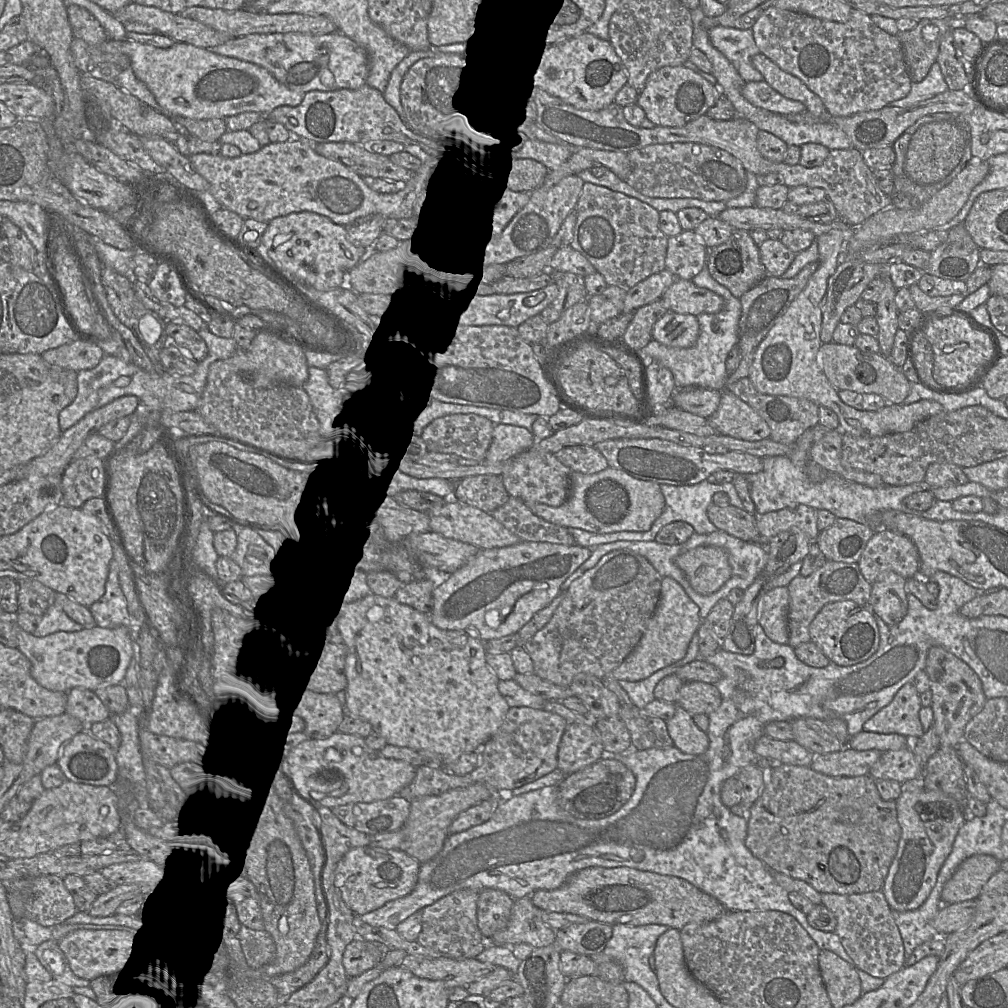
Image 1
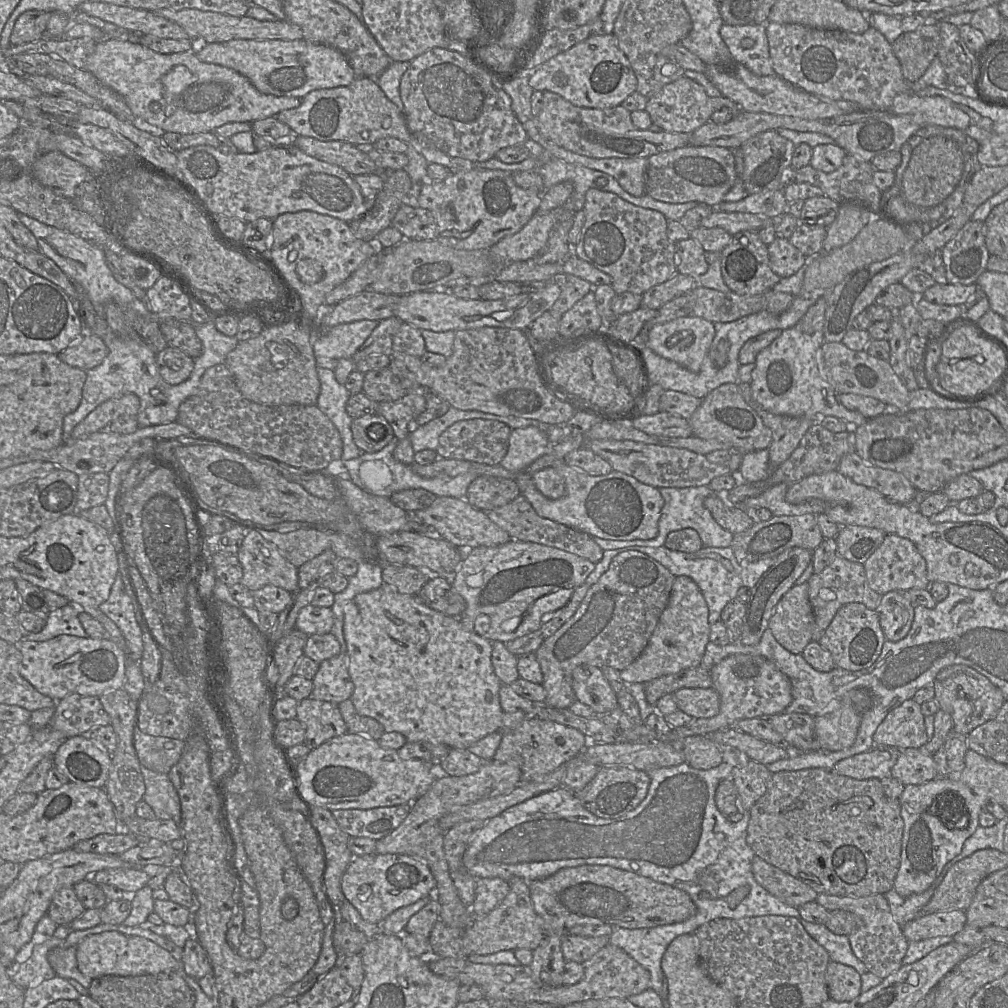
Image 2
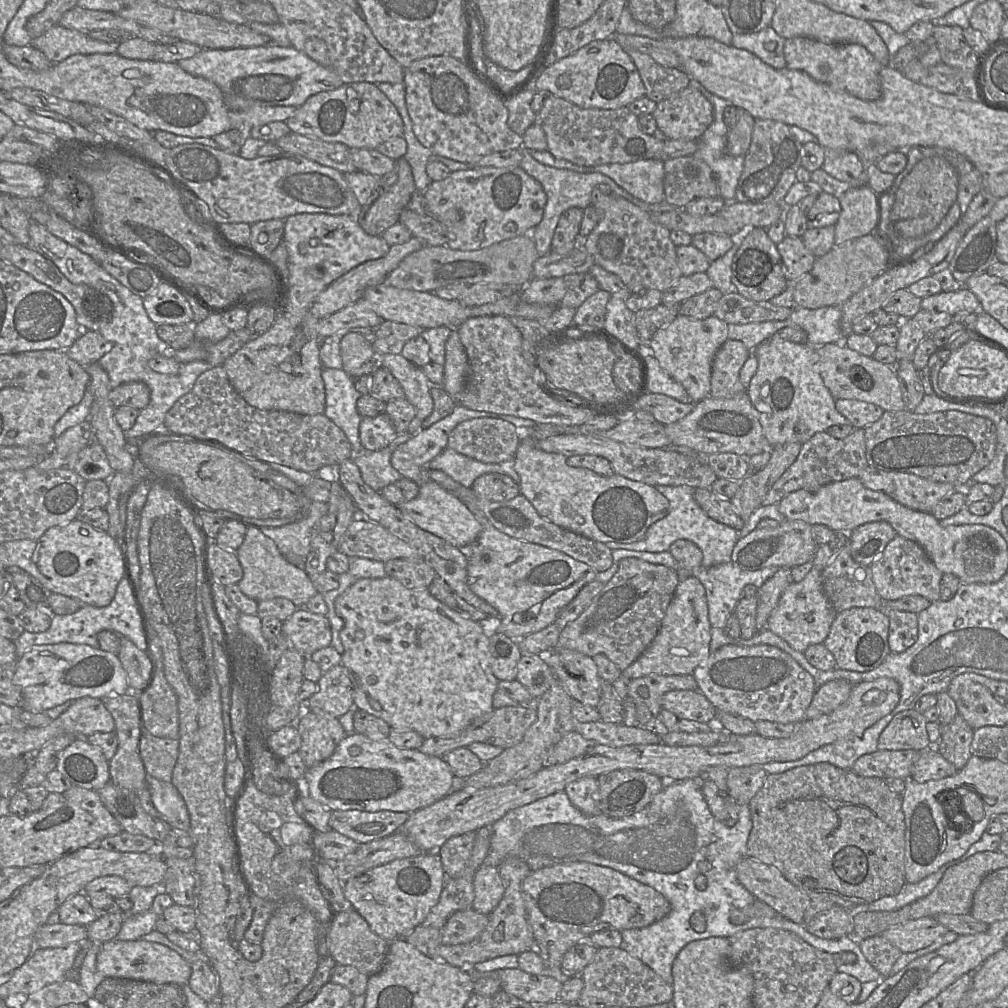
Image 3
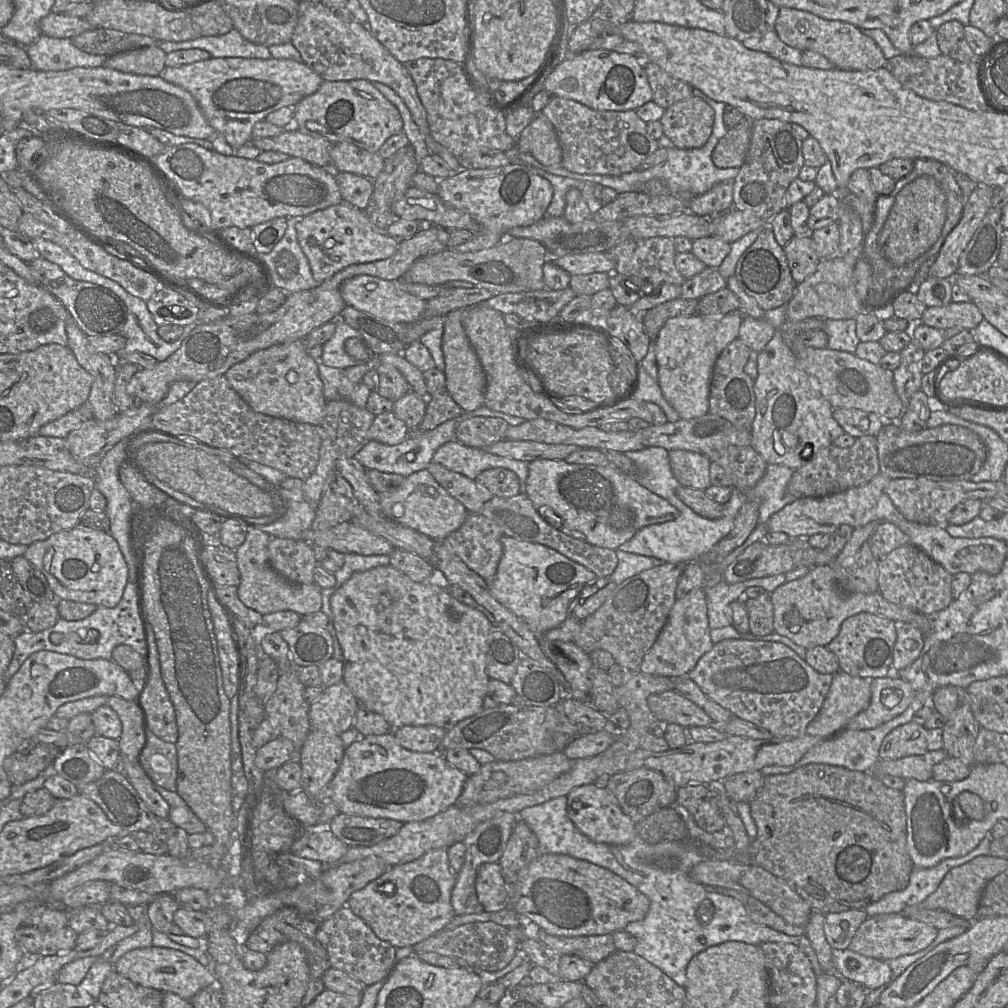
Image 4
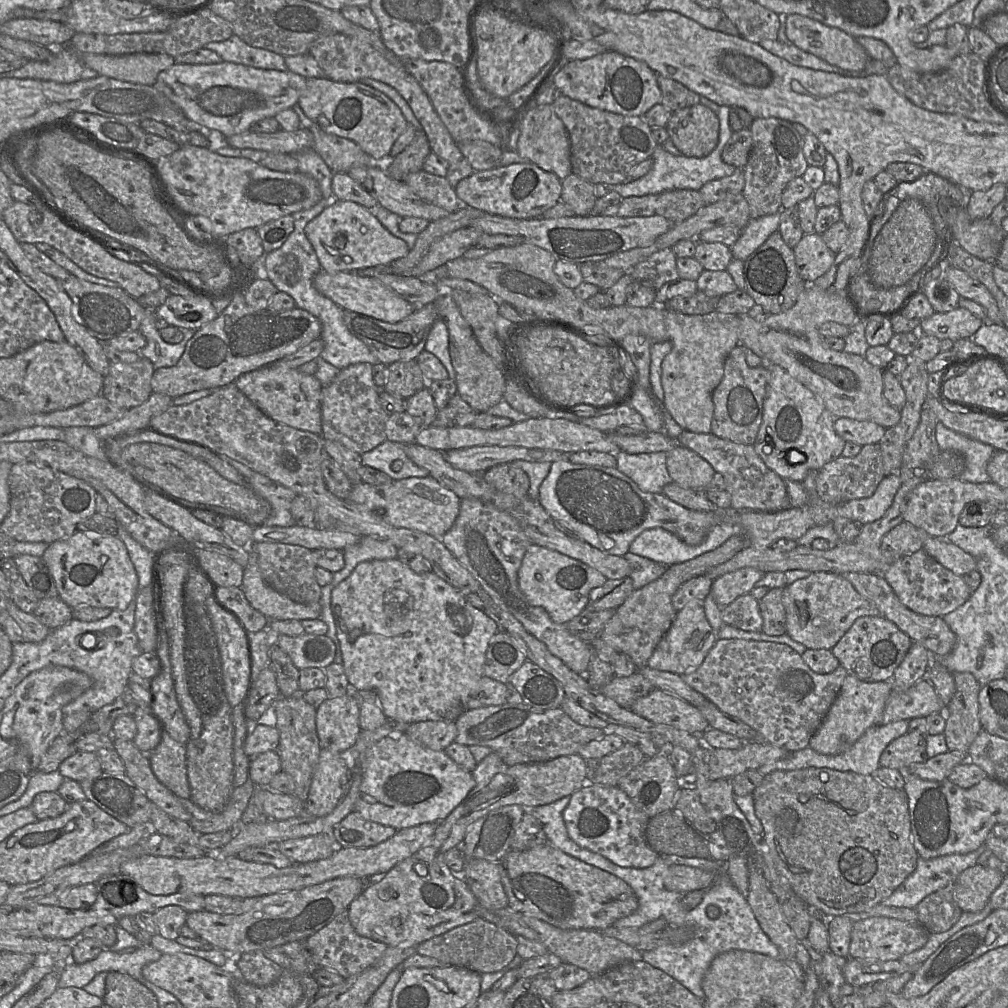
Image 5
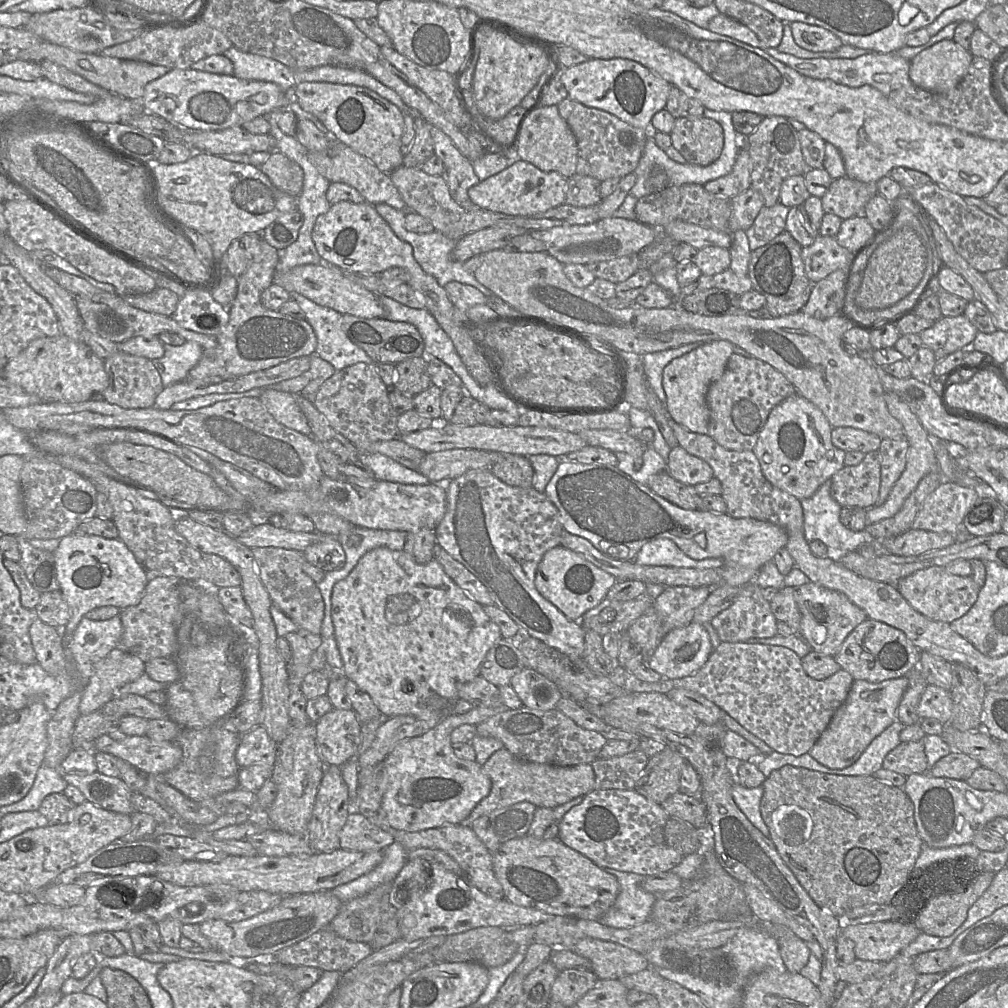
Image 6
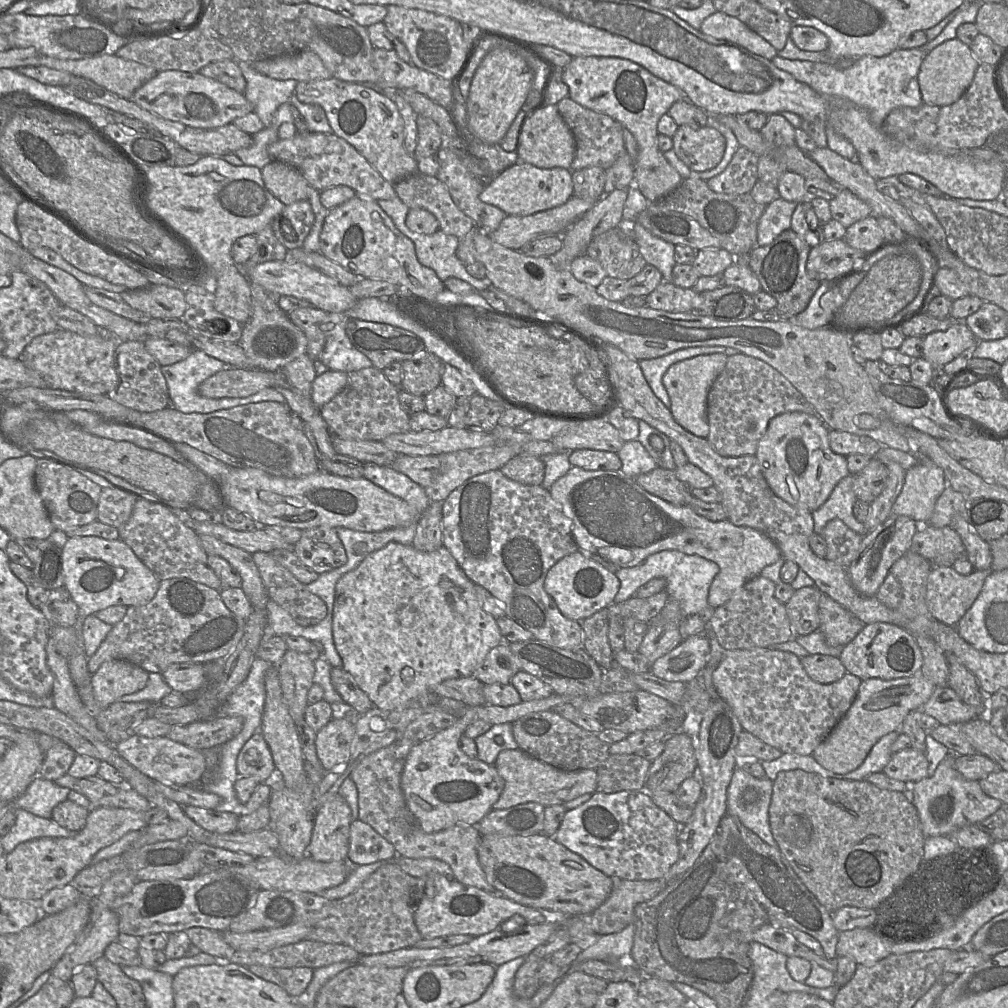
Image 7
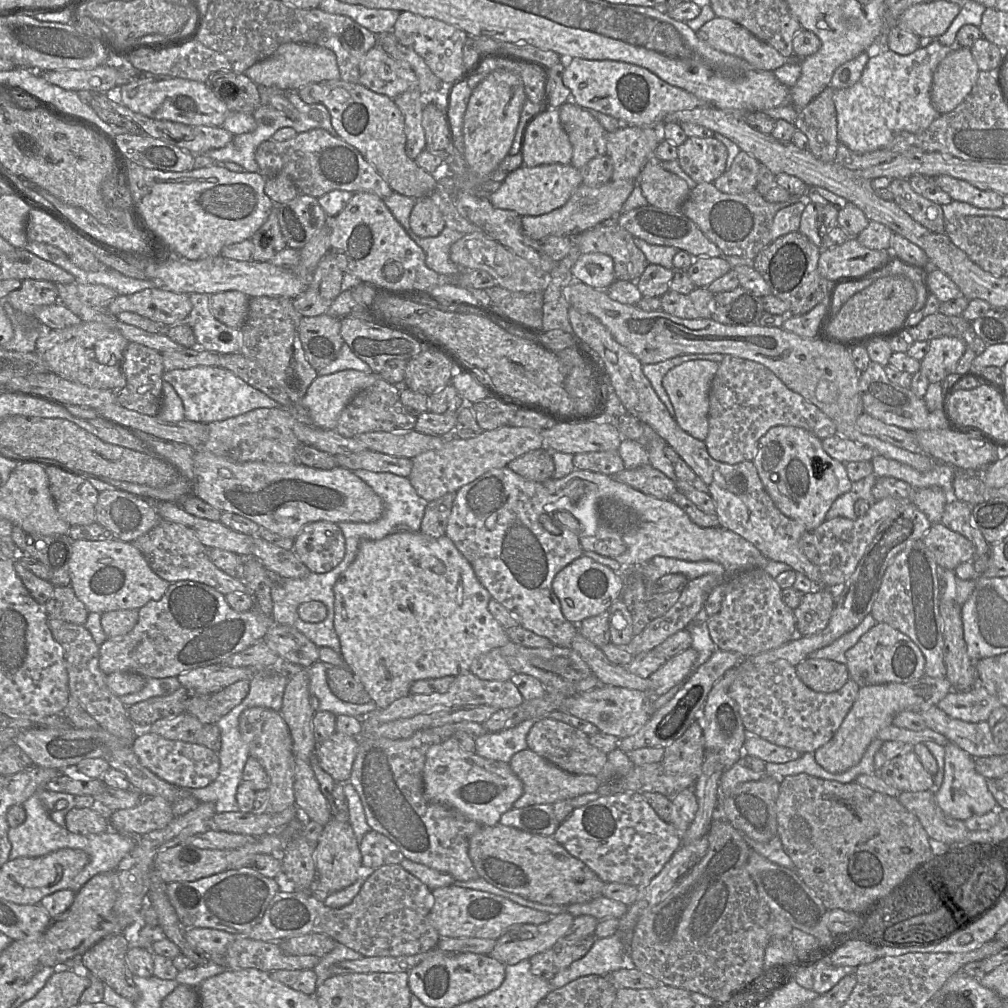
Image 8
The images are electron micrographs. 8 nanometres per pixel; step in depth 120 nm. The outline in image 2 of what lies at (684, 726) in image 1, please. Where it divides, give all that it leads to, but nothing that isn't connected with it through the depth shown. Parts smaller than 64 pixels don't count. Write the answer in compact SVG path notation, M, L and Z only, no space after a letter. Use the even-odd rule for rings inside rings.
M708 735L688 737L679 745L685 761L696 769L711 769L717 767L722 761L722 749Z

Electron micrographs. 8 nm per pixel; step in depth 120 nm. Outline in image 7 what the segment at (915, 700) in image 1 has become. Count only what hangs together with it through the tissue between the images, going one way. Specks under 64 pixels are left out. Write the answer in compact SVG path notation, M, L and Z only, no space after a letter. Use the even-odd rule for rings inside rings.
M912 747L892 754L882 772L889 778L914 784L926 777L928 761L925 753Z

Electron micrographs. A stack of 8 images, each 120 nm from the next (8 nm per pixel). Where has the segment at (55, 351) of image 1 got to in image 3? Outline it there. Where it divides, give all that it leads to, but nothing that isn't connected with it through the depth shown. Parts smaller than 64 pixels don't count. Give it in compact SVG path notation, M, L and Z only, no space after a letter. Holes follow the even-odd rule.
M79 325L79 338L68 348L68 356L82 366L88 366L106 353L110 352L114 344L106 340L99 332L86 329Z

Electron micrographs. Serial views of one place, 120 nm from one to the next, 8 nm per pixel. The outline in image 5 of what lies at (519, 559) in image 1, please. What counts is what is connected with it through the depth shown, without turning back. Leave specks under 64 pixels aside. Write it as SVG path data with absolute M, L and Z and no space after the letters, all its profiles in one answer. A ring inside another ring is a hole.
M529 545L518 570L518 586L533 605L543 608L557 624L564 624L588 605L589 593L607 578L583 562L539 545Z

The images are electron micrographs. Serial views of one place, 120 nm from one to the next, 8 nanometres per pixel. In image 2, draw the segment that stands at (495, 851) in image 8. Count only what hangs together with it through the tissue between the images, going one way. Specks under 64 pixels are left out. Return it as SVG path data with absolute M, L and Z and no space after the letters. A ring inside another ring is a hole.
M582 865L563 868L551 876L528 882L530 897L535 912L540 917L546 938L533 950L533 959L528 966L537 986L559 987L563 985L562 977L565 959L561 950L562 940L569 930L578 925L609 925L626 929L651 928L682 922L696 914L697 907L688 893L671 885L656 882L648 877L610 866Z

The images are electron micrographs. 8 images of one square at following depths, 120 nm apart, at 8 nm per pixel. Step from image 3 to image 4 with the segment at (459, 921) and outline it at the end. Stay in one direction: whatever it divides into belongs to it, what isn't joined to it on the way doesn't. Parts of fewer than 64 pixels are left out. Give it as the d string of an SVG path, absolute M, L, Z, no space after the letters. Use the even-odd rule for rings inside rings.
M472 922L454 929L442 930L413 946L413 952L433 952L455 959L460 967L474 971L494 972L505 968L515 957L519 945L508 933L508 928L495 922Z

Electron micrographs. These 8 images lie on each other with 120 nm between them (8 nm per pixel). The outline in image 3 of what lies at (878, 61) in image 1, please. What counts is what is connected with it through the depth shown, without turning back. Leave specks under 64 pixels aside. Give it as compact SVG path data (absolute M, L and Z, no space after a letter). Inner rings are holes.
M794 37L785 40L784 58L786 68L802 71L834 89L866 101L881 97L880 71L883 66L859 44L825 44L808 37Z

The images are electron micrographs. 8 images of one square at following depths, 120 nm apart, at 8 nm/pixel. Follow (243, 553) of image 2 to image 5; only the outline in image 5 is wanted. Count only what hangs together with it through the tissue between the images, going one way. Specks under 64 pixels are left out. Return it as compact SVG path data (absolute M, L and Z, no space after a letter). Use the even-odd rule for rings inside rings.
M250 551L249 562L244 568L241 586L250 604L269 620L314 620L319 619L319 603L305 605L290 600L271 588L263 579L256 555Z

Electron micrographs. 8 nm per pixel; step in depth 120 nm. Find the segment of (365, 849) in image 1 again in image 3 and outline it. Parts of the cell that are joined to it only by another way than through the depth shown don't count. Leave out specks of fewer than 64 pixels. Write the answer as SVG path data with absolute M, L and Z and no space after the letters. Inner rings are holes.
M437 853L393 860L350 879L343 886L346 899L367 922L370 929L388 942L405 939L416 927L421 926L429 911L437 904L447 878Z

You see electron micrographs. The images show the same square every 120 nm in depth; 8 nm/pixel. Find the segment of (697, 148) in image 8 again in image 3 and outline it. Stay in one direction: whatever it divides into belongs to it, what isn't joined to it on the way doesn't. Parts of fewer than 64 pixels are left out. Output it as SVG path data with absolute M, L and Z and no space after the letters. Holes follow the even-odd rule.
M688 86L677 94L657 103L653 112L657 127L671 140L698 140L714 118L714 107L701 92Z

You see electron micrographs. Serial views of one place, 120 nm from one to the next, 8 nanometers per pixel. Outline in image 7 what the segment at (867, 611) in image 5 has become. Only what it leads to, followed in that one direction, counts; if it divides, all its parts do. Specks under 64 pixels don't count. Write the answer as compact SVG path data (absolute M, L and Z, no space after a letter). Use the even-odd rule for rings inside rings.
M822 594L819 600L819 619L819 631L829 646L845 646L865 625L826 594Z

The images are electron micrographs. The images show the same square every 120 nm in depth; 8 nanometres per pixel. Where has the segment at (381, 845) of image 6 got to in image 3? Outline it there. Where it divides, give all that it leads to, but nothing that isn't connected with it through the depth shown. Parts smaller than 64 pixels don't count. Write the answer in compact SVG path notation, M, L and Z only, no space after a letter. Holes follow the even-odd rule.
M335 810L331 812L329 825L332 830L345 835L359 844L365 844L395 833L409 818L407 812L382 810Z

